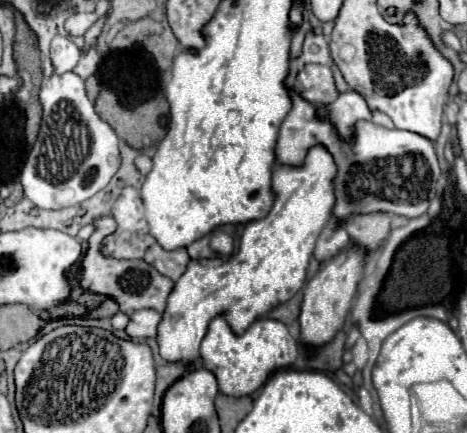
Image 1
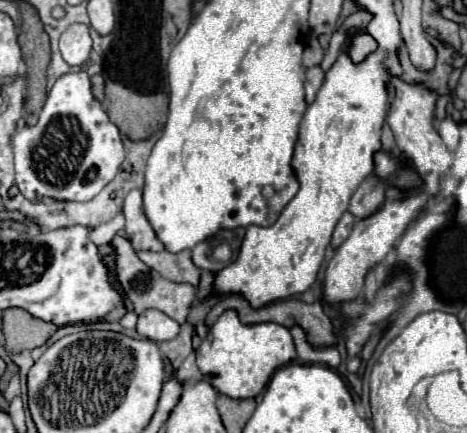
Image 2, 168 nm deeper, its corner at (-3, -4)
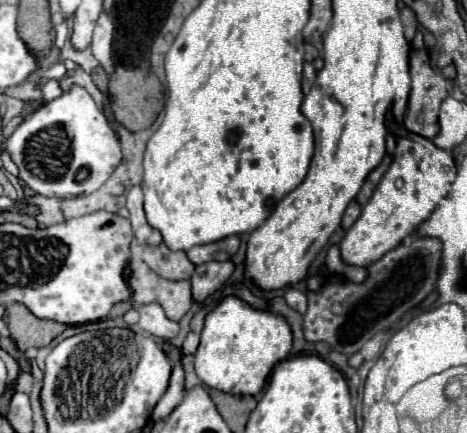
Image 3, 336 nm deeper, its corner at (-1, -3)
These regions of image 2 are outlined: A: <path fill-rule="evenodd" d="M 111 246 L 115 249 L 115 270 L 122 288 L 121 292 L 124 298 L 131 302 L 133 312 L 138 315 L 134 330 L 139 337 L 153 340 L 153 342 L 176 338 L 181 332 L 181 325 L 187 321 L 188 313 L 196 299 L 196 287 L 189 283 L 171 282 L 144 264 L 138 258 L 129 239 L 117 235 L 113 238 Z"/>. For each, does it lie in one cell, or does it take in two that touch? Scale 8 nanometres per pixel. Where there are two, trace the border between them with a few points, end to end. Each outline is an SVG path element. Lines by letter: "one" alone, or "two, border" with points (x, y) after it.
A: two, border (138, 315), (144, 309), (154, 307), (169, 315), (180, 325)

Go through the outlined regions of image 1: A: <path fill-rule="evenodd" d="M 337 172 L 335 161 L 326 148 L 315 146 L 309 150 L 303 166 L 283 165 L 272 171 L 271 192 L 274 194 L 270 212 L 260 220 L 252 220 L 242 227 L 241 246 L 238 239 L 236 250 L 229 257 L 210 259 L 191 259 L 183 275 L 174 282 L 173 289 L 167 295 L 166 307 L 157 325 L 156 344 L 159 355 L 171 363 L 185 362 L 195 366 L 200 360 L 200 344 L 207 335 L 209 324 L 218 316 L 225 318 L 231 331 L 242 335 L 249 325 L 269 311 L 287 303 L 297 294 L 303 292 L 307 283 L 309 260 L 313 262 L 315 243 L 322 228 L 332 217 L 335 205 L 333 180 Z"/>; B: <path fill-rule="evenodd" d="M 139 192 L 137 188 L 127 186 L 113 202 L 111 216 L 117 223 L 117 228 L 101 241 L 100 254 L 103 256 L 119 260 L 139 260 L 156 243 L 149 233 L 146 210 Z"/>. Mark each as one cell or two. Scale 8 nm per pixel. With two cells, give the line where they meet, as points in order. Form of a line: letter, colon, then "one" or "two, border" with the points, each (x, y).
A: one
B: one

